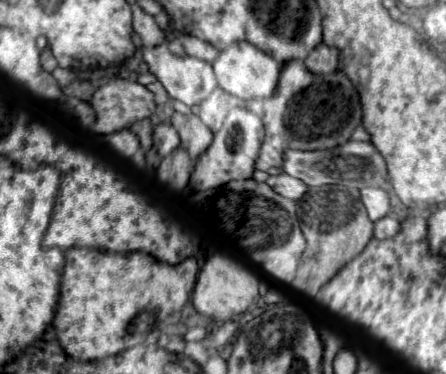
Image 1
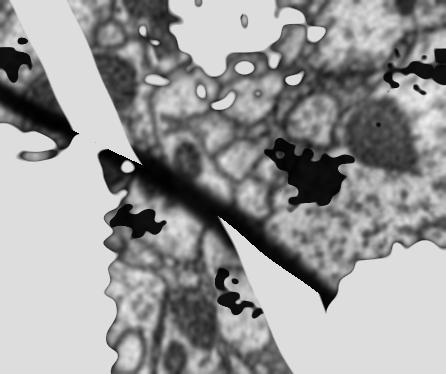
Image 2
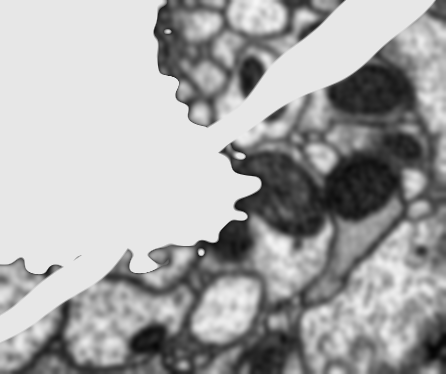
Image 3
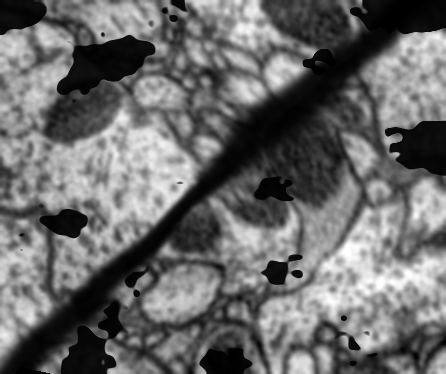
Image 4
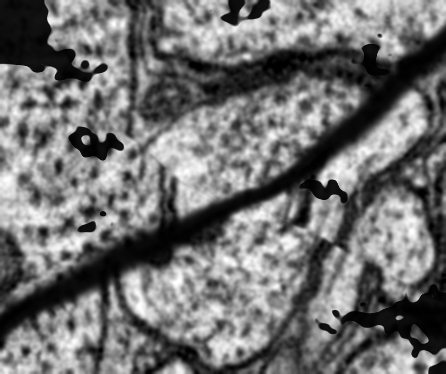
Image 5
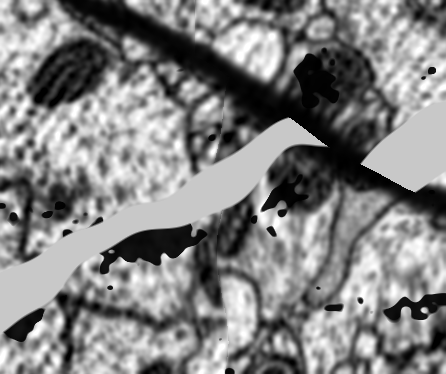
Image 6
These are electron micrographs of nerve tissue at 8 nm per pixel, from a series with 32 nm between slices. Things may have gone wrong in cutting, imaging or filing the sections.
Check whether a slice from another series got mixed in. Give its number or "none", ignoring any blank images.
5

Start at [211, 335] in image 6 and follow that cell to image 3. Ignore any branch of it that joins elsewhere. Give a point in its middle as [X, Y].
[226, 311]

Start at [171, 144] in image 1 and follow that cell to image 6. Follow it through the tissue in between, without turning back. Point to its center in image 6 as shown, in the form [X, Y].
[191, 90]

